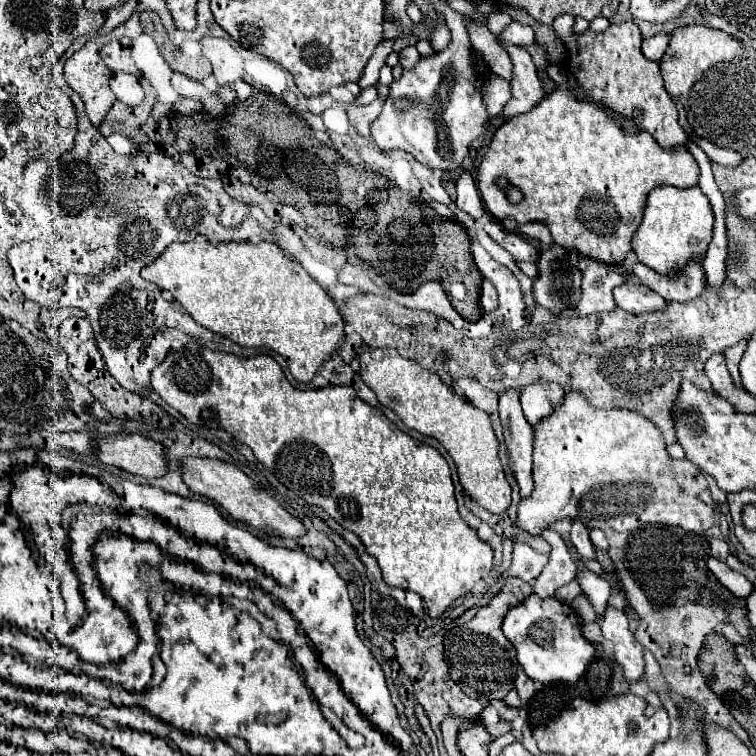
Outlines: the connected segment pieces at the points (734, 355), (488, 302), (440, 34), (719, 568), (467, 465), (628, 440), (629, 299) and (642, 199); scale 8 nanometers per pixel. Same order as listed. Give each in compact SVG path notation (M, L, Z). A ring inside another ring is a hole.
M740 341L740 345L734 345L734 347L724 351L724 357L726 357L726 363L728 363L728 371L732 373L732 379L736 381L736 385L740 385L740 387L742 387L742 383L740 383L740 375L738 375L738 365L740 365L740 359L744 355L744 349L746 349L746 341Z
M484 279L484 285L482 285L482 293L480 293L480 303L484 307L484 311L492 311L496 305L498 305L498 293L496 293L496 287Z
M434 25L432 27L432 33L430 33L430 45L434 51L440 51L448 45L448 37L450 37L450 31L446 29L446 25Z
M710 557L710 559L706 561L706 565L708 565L708 571L712 571L712 573L716 575L716 579L718 579L726 589L730 589L736 597L748 597L748 595L754 591L752 583L750 583L742 573L732 571L726 563Z
M370 349L358 355L360 377L376 393L378 401L392 409L408 429L434 437L454 459L460 485L464 491L486 511L504 513L510 505L510 485L504 477L502 463L498 459L498 441L488 421L488 415L474 405L468 405L464 397L456 395L434 373L420 369L414 361L408 361L396 353L396 349Z
M568 393L564 397L564 405L560 405L560 409L556 409L556 413L552 417L548 417L548 421L542 421L542 425L538 425L534 429L534 491L528 499L522 499L518 505L518 517L516 517L516 527L528 531L530 535L540 535L542 529L550 527L554 521L558 519L578 519L582 523L592 523L598 529L614 529L614 531L634 531L646 523L660 523L660 525L674 525L674 527L682 527L684 531L694 531L694 533L702 533L706 529L710 529L714 525L714 509L712 505L706 505L698 499L698 493L708 489L704 473L700 469L696 469L696 465L692 465L690 461L682 459L676 461L672 457L668 457L666 453L666 445L664 439L660 437L660 431L644 417L640 417L638 413L632 413L628 409L592 409L584 397L580 397L580 393Z
M626 281L614 289L614 303L628 311L628 313L650 313L656 309L666 307L666 299L662 299L658 293L648 289L646 285L640 285L638 281Z
M568 73L568 81L556 85L556 89L544 97L538 107L508 119L494 133L486 157L478 169L478 191L496 221L514 217L518 225L528 221L546 223L556 245L568 251L574 249L580 255L600 263L622 265L626 255L632 251L630 241L642 223L648 193L658 185L672 185L678 189L694 187L698 185L700 169L692 153L684 147L662 149L646 131L624 133L604 105L588 99L576 99L576 89L578 83L574 75ZM500 175L510 177L510 181L520 189L522 201L518 205L506 201L504 191L494 185L494 177Z

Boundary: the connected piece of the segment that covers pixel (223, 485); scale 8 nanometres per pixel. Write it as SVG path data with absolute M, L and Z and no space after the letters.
M184 457L182 459L182 479L192 493L212 499L214 503L224 507L234 519L238 519L254 529L262 529L270 535L292 537L292 539L298 539L300 535L306 533L300 519L292 517L286 509L282 509L276 499L268 497L268 493L262 487L258 487L248 475L244 475L232 463L226 463L220 459L210 459L210 457Z

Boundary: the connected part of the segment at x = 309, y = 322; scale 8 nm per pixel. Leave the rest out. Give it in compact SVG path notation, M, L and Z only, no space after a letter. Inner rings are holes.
M204 235L188 243L170 243L164 253L144 267L140 275L170 291L190 317L228 337L240 347L268 347L280 353L292 377L308 383L316 369L340 347L344 321L332 297L274 243L218 243L210 245Z

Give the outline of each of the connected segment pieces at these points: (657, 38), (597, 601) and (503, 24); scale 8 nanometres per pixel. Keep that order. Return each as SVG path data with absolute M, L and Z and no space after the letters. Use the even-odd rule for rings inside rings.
M654 35L650 39L644 39L642 41L644 57L650 59L650 61L660 61L660 57L664 55L664 51L668 47L668 41L670 41L668 35Z
M584 569L582 573L578 573L578 583L582 585L582 593L594 605L598 617L602 617L604 611L606 611L606 601L610 597L608 581L604 581L602 577L598 577L598 575L590 573L588 569Z
M496 11L496 13L492 13L492 15L488 17L488 27L490 27L492 33L500 33L500 31L504 31L510 23L512 23L512 19L510 19L508 13L500 13L500 11Z

